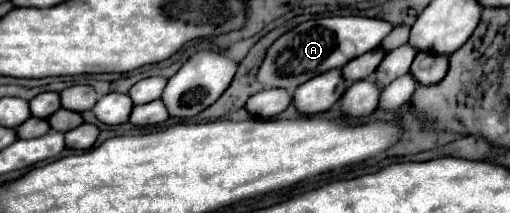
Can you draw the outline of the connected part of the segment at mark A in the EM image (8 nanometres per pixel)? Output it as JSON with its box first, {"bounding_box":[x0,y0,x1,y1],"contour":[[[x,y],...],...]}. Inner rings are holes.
{"bounding_box":[257,16,393,92],"contour":[[[333,16],[333,18],[319,18],[319,20],[309,20],[281,38],[277,38],[261,64],[261,70],[257,72],[257,82],[263,84],[265,90],[269,88],[285,88],[293,92],[297,86],[303,82],[333,70],[333,68],[343,68],[349,60],[371,52],[373,48],[381,46],[383,38],[393,30],[393,26],[385,20],[375,20],[375,18],[361,18],[361,16]]]}

